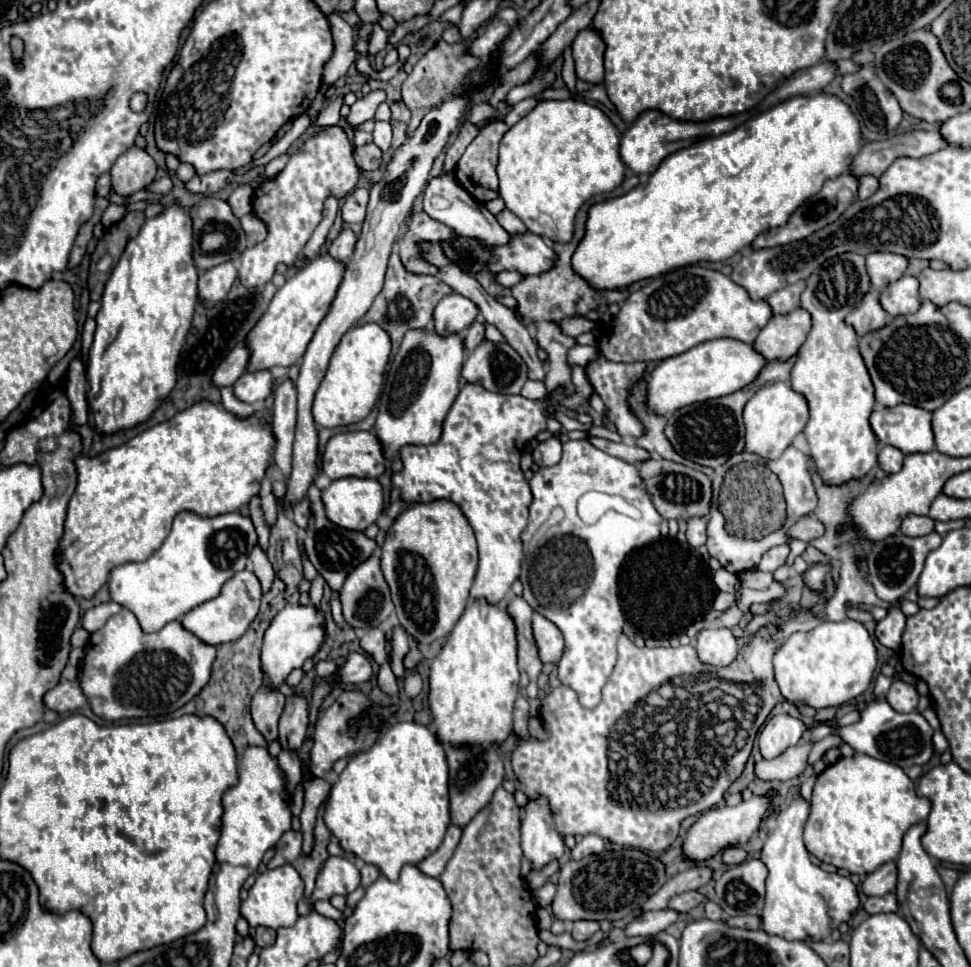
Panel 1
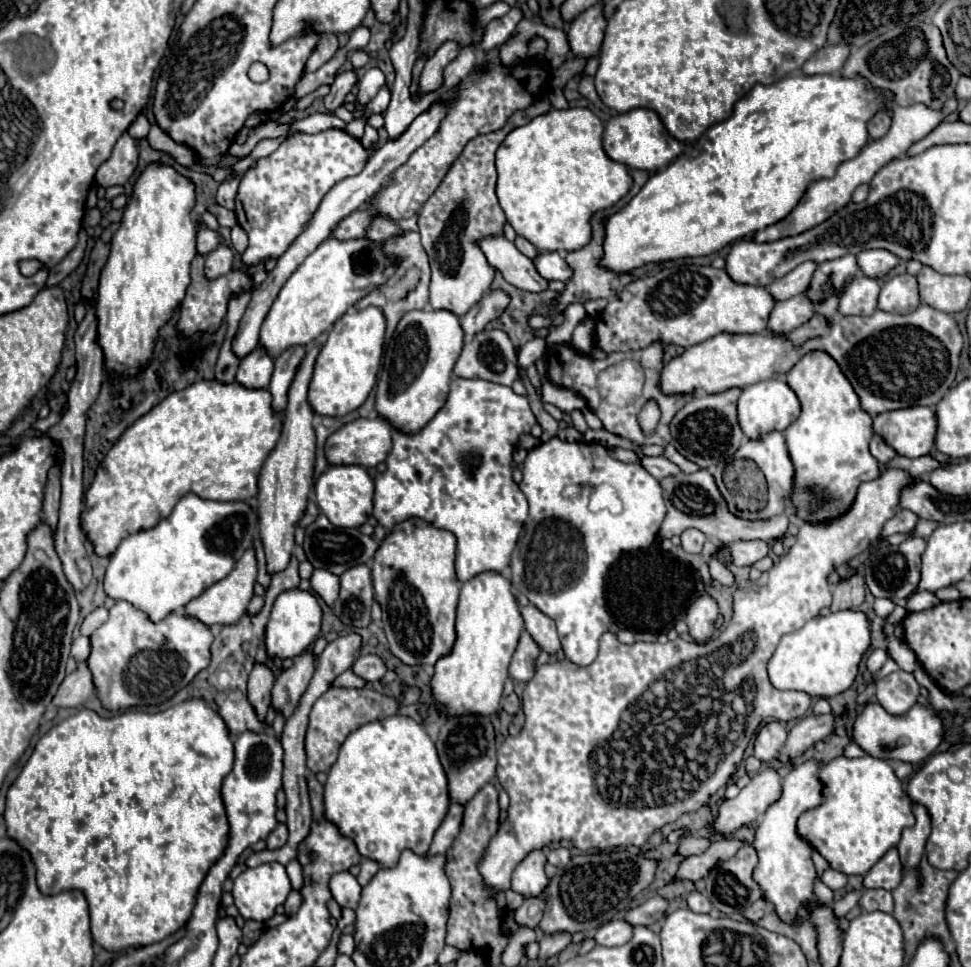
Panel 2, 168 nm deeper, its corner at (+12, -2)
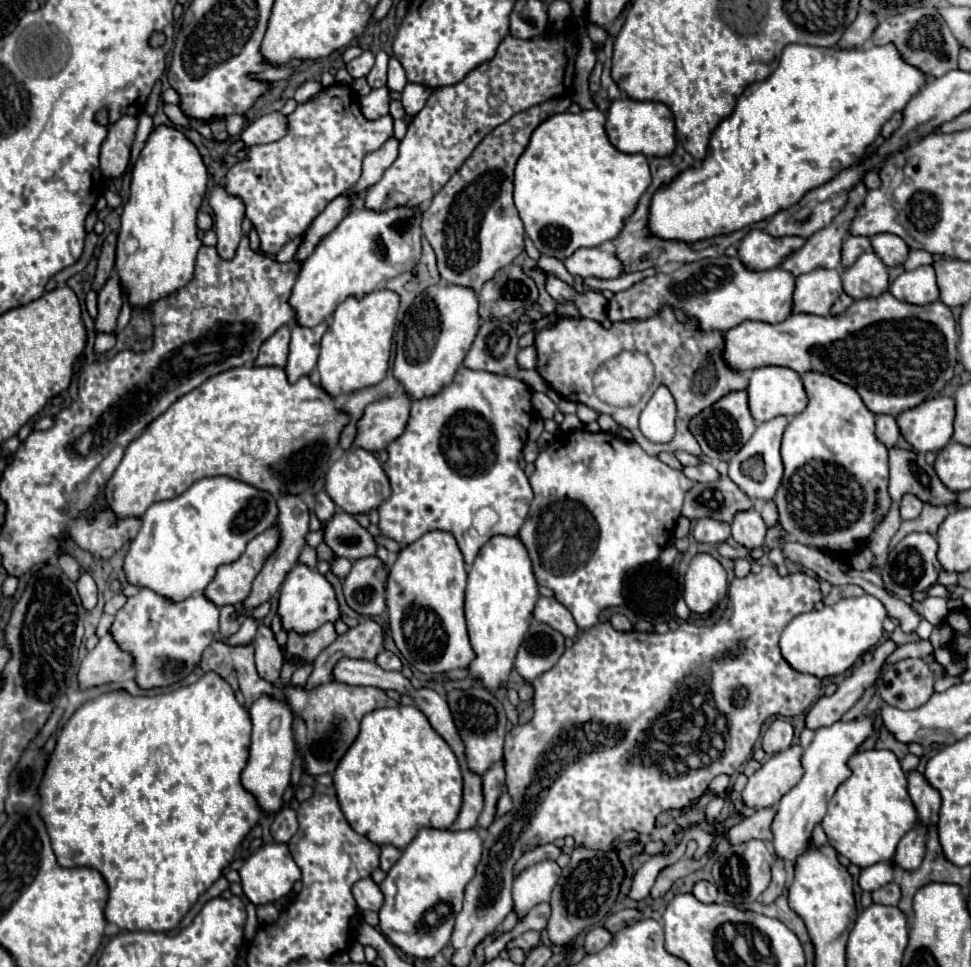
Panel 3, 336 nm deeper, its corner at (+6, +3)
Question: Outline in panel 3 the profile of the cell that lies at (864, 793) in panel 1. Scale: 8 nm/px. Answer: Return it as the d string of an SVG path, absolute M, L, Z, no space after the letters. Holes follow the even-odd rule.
M857 752L847 764L853 774L829 800L821 826L837 854L849 858L851 864L859 868L867 868L893 858L897 842L917 824L917 810L907 792L907 776L903 774L901 764L893 752Z

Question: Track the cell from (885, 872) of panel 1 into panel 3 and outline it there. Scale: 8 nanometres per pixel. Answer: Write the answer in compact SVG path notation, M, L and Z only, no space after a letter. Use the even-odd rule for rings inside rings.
M915 826L913 830L909 830L901 838L901 842L897 844L895 856L891 860L895 868L913 872L921 866L921 860L923 860L923 854L925 854L925 834L927 834L927 828Z

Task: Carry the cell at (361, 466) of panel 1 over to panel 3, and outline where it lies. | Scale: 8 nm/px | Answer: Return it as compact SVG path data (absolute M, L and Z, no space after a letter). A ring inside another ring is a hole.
M399 394L397 398L383 398L369 404L357 422L357 434L353 440L355 448L381 452L403 434L409 418L409 396Z

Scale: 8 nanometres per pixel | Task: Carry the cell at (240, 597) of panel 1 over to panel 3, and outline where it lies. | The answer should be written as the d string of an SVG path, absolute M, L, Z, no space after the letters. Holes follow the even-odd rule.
M267 528L265 532L261 532L259 536L255 536L249 544L247 544L247 548L245 548L245 552L241 554L241 558L239 560L235 560L235 562L231 562L231 564L225 564L225 566L219 566L219 570L217 570L217 574L215 574L215 578L209 582L209 586L205 588L205 598L209 600L209 602L215 602L215 606L227 606L227 604L231 604L231 606L237 606L237 604L243 604L245 600L247 600L247 594L251 592L251 584L253 584L253 580L255 580L255 576L259 574L259 570L263 568L263 564L265 564L265 560L273 554L273 550L277 548L277 544L279 544L279 532L277 532L277 528Z

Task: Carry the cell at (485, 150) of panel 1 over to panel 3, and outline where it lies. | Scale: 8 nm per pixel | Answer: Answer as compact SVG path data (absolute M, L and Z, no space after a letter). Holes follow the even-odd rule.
M559 96L559 98L547 100L539 106L531 106L529 110L519 112L513 118L509 118L503 126L497 126L493 132L489 132L483 138L483 142L473 150L473 154L455 172L455 176L443 186L443 190L433 196L429 208L423 210L421 228L423 228L423 234L429 240L431 248L437 254L437 268L439 268L441 278L447 284L467 286L467 288L479 292L481 286L485 282L489 282L497 270L501 270L503 266L509 266L513 262L513 258L517 258L523 252L525 230L523 230L523 222L517 214L517 208L513 204L513 168L515 168L515 162L521 156L521 152L525 150L531 132L537 128L537 124L557 112L565 112L569 108L569 104L571 104L569 96Z

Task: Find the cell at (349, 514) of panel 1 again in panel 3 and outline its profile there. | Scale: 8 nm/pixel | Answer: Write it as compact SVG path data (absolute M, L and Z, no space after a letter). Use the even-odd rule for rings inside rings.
M351 448L345 450L343 456L329 468L325 476L325 492L335 502L337 508L341 508L347 514L369 514L371 510L379 508L389 496L389 478L385 476L379 460L375 454L363 450L363 448Z

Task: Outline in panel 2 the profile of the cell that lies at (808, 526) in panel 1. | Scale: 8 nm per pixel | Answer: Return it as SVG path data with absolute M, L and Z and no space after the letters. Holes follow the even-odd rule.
M699 469L697 473L679 473L673 477L665 477L661 479L661 487L663 487L663 495L665 495L665 505L667 505L667 517L661 525L659 535L663 539L671 539L673 535L681 535L685 529L697 527L699 531L703 531L709 539L717 541L717 543L731 543L733 539L763 539L763 541L773 541L773 539L781 539L783 533L787 531L787 517L769 517L769 519L757 519L757 521L749 521L749 519L741 519L737 515L733 515L727 507L727 501L723 499L723 495L719 493L715 479L709 471Z

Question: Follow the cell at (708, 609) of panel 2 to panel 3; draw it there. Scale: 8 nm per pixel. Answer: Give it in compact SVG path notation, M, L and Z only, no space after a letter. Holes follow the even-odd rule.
M697 554L685 572L683 598L691 612L711 612L727 594L727 578L723 566L709 554Z

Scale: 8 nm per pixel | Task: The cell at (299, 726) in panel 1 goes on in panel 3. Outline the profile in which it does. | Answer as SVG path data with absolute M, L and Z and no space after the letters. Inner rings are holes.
M331 622L323 624L319 630L305 634L305 636L301 636L297 632L289 632L285 658L287 658L287 662L299 660L299 664L311 664L317 658L317 654L321 650L325 650L335 638L337 638L337 634L335 634L335 628Z

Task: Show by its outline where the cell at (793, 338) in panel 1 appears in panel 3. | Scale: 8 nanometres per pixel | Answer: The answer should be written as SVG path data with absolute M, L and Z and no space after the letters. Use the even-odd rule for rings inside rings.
M813 270L795 280L795 306L793 314L827 316L831 304L843 292L841 276L837 270Z

